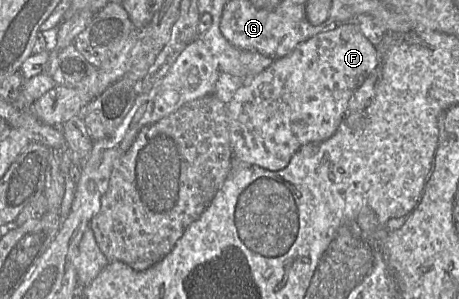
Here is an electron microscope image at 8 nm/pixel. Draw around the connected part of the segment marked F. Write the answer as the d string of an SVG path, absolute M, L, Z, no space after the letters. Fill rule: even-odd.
M356 22L341 23L318 33L289 54L274 59L268 68L244 82L226 104L234 157L270 171L285 168L301 147L324 142L336 133L354 91L376 66L377 48Z

